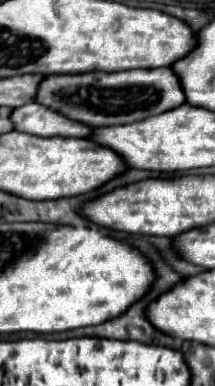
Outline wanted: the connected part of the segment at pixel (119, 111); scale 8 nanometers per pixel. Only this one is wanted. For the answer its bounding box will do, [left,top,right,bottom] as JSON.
[37,67,185,127]

